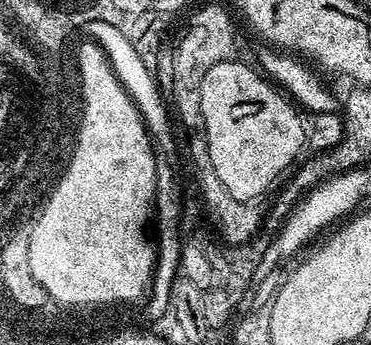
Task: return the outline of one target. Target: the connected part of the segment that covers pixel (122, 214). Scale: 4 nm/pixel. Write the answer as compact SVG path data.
M106 55L95 59L87 57L84 85L87 110L80 147L77 148L77 157L68 178L61 183L60 191L57 191L40 226L33 233L33 271L36 271L37 279L45 283L56 298L66 302L105 299L110 305L117 305L128 299L140 300L146 294L153 277L155 247L150 232L149 235L145 232L145 226L148 223L150 226L151 212L155 207L156 157L154 144L149 143L151 135L147 124L129 92L121 86L121 80L110 67Z

